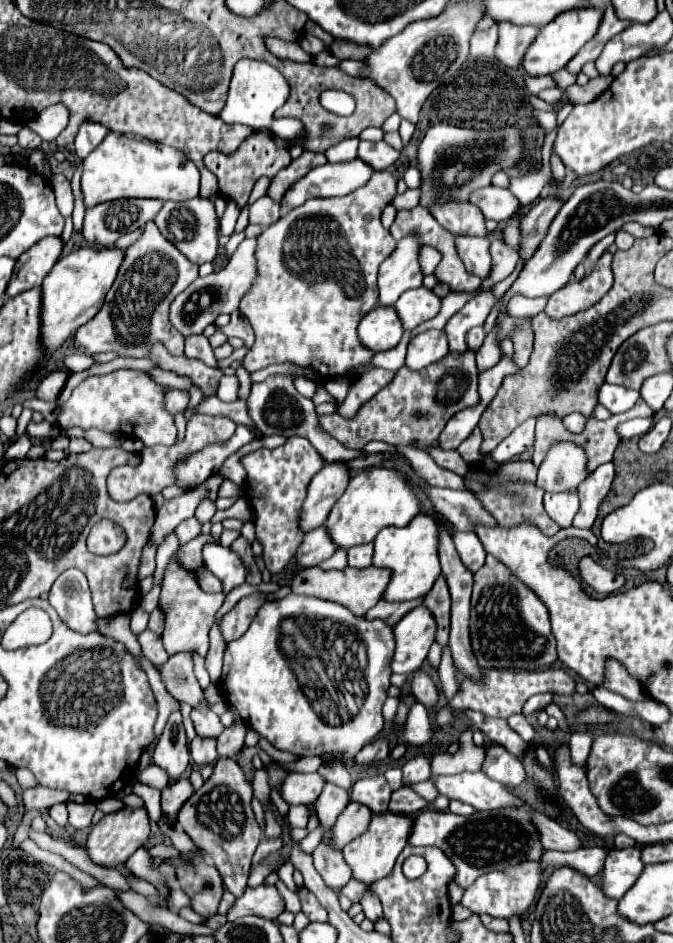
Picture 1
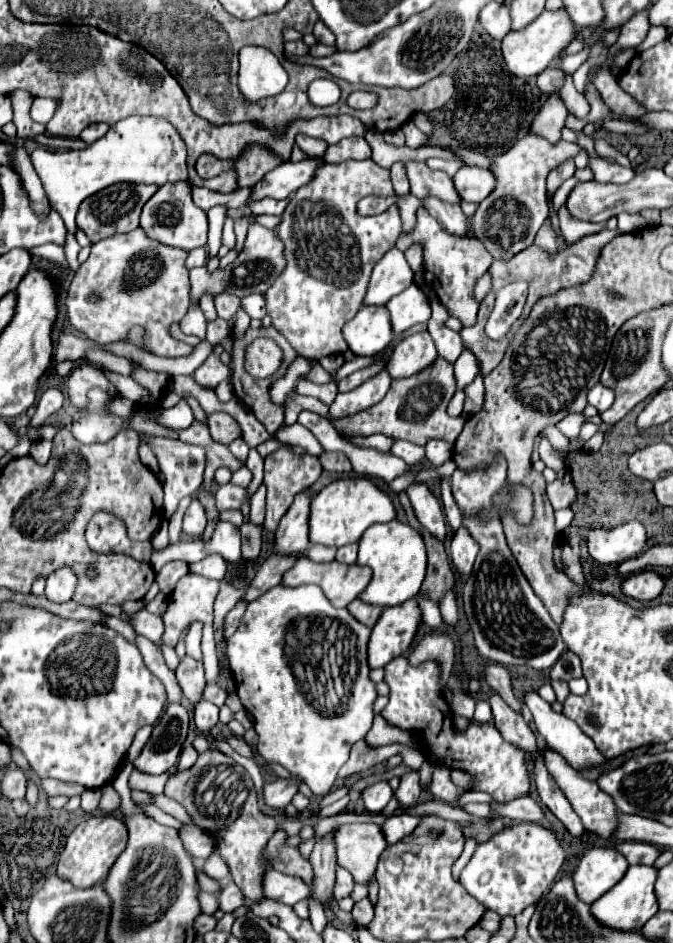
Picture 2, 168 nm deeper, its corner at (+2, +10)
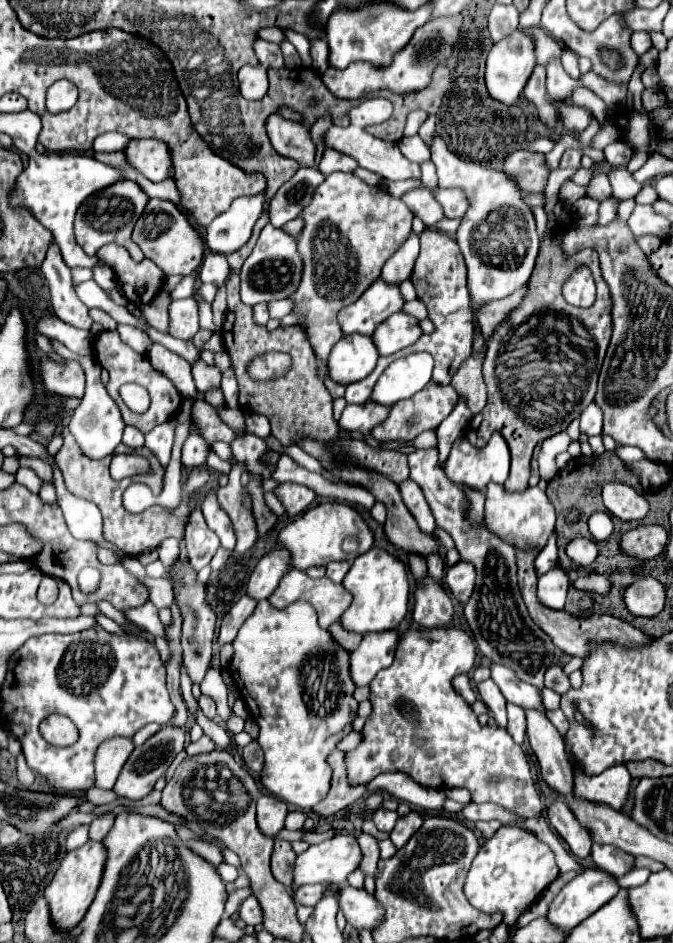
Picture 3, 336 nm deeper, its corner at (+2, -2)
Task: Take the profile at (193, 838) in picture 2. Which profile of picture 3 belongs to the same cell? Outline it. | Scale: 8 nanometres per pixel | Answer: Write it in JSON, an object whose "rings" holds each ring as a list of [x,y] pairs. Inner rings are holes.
{"rings":[[[229,863],[219,865],[217,871],[219,871],[219,875],[221,875],[221,879],[223,879],[225,883],[233,883],[233,881],[239,877],[239,871],[237,871],[233,865],[229,865]]]}

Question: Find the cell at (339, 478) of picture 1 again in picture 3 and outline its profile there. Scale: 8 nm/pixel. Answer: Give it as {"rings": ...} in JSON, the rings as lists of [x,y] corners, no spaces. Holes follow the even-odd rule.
{"rings":[[[273,549],[257,563],[255,571],[251,573],[247,583],[247,595],[255,601],[267,599],[287,571],[291,571],[289,553],[285,549],[277,549],[277,551]]]}

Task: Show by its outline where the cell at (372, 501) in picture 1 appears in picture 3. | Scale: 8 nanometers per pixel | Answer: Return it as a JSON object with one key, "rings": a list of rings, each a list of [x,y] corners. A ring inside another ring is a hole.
{"rings":[[[331,501],[331,503],[323,503],[305,511],[287,527],[283,527],[277,539],[277,549],[287,549],[291,555],[291,565],[295,569],[305,571],[307,567],[317,567],[317,565],[327,565],[331,561],[349,559],[351,555],[343,551],[343,541],[349,537],[357,539],[357,551],[353,555],[361,555],[373,547],[373,533],[367,527],[367,523],[361,519],[361,515],[347,503]]]}

